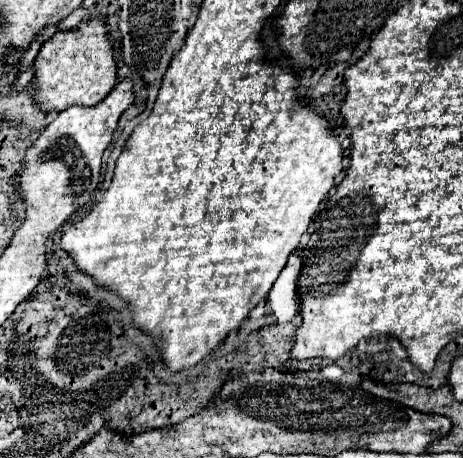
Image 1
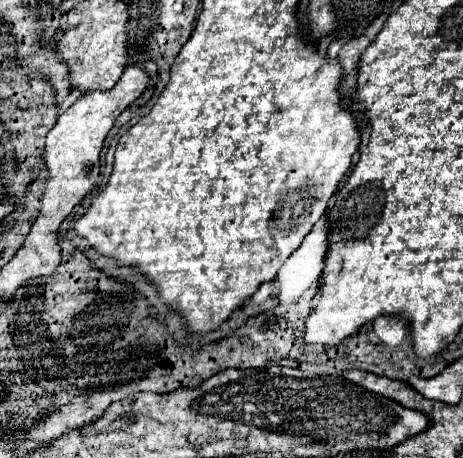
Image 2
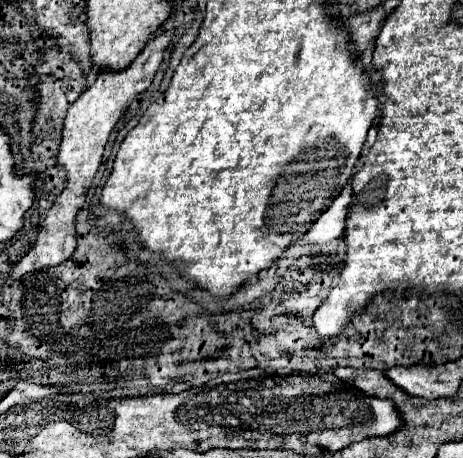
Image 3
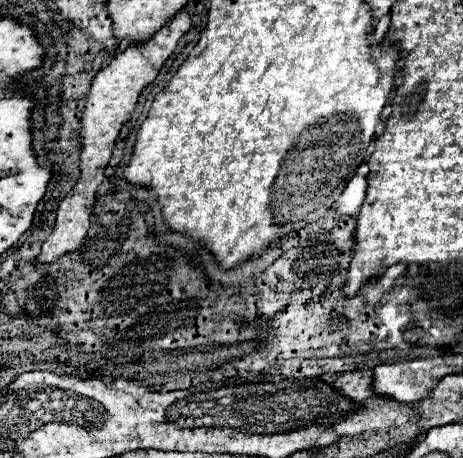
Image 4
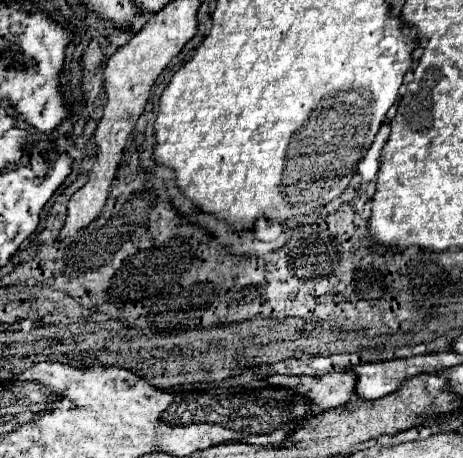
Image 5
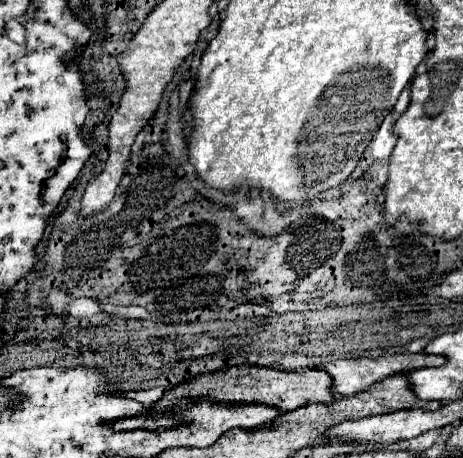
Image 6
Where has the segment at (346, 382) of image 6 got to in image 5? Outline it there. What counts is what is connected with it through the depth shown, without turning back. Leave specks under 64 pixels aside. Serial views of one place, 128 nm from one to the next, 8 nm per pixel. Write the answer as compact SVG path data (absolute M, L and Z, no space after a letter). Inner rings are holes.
M390 360L378 364L360 364L352 368L358 374L356 394L366 400L376 400L396 392L404 380L422 372L422 368L414 366L406 360Z

